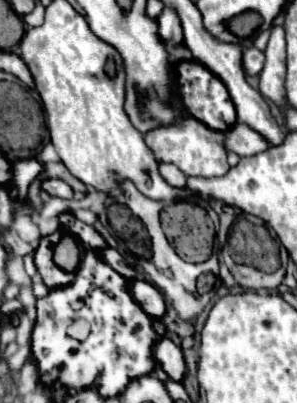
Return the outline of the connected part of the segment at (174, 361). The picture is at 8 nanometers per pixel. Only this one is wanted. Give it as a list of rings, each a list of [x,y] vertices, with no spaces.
[[[160,339],[156,343],[154,353],[156,353],[156,361],[162,365],[162,369],[168,373],[168,377],[172,381],[182,381],[184,379],[184,373],[186,373],[184,353],[174,341]]]

